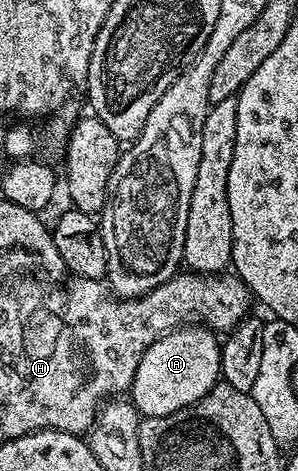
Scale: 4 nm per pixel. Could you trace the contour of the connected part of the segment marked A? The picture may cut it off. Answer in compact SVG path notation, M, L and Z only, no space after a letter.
M195 322L180 326L153 342L153 346L145 350L131 383L129 400L135 411L140 417L168 416L205 398L205 394L209 394L209 390L221 380L220 347L220 337L210 327Z

